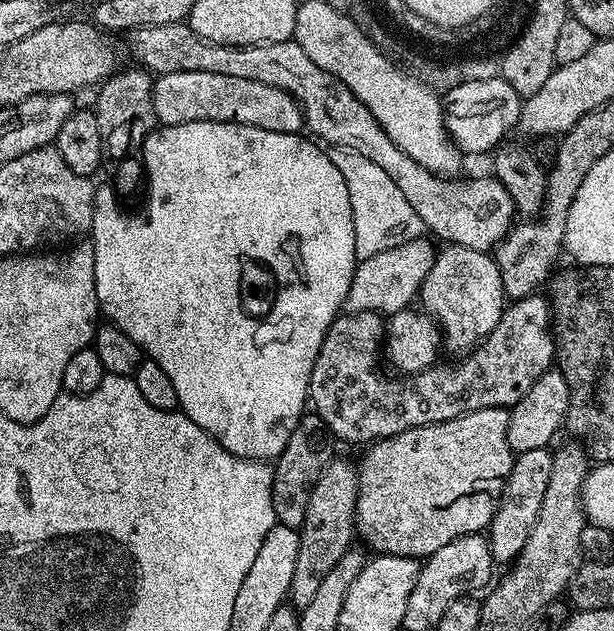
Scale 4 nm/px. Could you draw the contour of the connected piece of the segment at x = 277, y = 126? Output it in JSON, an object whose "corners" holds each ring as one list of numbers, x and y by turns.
{"corners":[[177,72,153,81,155,118,159,125,184,122,228,122,260,126,260,130,301,133,302,107,284,90,252,82,252,78,228,78,228,74]]}

